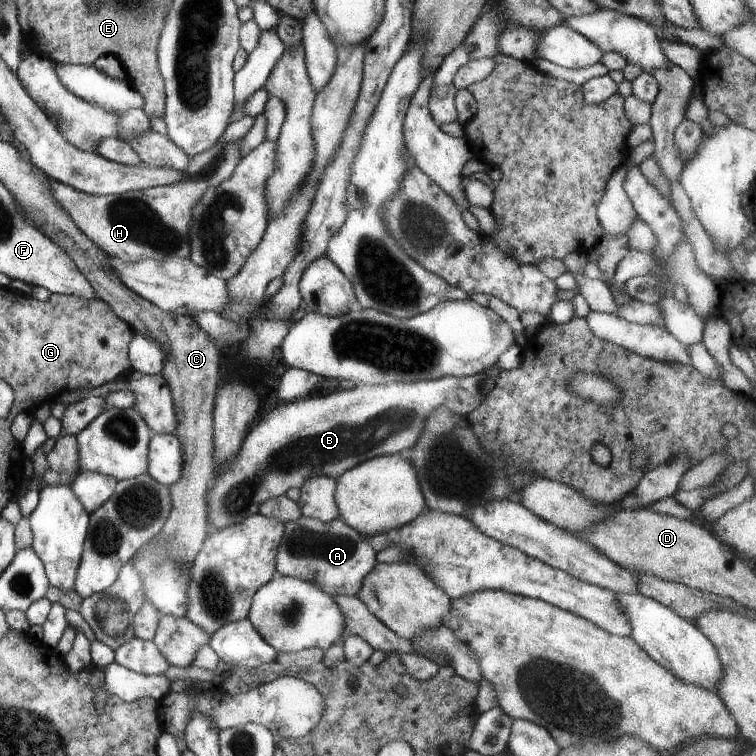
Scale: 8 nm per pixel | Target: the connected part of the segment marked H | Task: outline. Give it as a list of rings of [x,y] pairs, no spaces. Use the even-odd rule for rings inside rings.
[[[239,140],[235,142],[225,142],[219,144],[215,141],[207,150],[203,150],[199,154],[191,155],[187,166],[180,170],[181,180],[170,185],[159,185],[146,188],[145,190],[127,191],[118,195],[92,195],[84,193],[68,184],[50,180],[52,196],[56,199],[77,230],[98,246],[106,255],[115,256],[121,262],[137,262],[139,259],[155,259],[161,260],[167,256],[177,256],[188,258],[189,256],[189,220],[191,220],[191,210],[197,204],[197,200],[201,198],[201,194],[209,188],[209,186],[217,186],[219,182],[227,180],[233,172],[233,168],[239,159]]]

